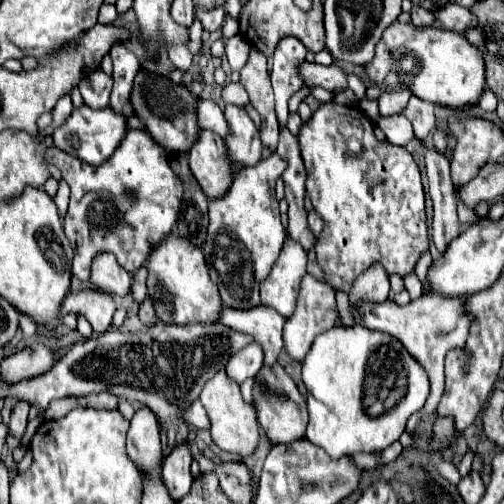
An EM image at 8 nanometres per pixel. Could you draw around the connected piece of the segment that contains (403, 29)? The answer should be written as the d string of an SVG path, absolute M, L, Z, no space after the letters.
M390 24L380 42L376 44L376 56L364 66L364 72L372 84L388 90L408 90L410 94L452 108L464 108L478 102L484 90L484 62L482 52L472 46L464 34L442 30L436 26L416 28L414 24Z

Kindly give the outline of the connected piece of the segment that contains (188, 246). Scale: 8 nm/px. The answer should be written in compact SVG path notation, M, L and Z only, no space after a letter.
M168 234L160 244L156 244L146 260L148 268L148 296L154 302L156 314L166 324L188 326L194 322L212 324L218 320L222 310L222 300L216 284L212 284L204 254L198 246L178 234Z

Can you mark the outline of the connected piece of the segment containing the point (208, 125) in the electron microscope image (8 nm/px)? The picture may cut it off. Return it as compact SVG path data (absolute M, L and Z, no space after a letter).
M198 98L196 100L196 118L198 118L198 126L202 130L212 130L216 134L220 134L222 138L226 136L226 120L224 120L224 114L222 110L218 108L218 104L210 102L210 100L202 100Z

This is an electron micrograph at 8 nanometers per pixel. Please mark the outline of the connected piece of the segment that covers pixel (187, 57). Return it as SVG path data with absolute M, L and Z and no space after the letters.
M184 46L182 48L178 48L178 50L170 50L170 60L172 60L172 64L176 66L176 68L180 68L182 72L186 72L186 70L190 70L190 66L192 66L192 62L194 62L194 56L192 56L192 52L190 50L186 50Z

